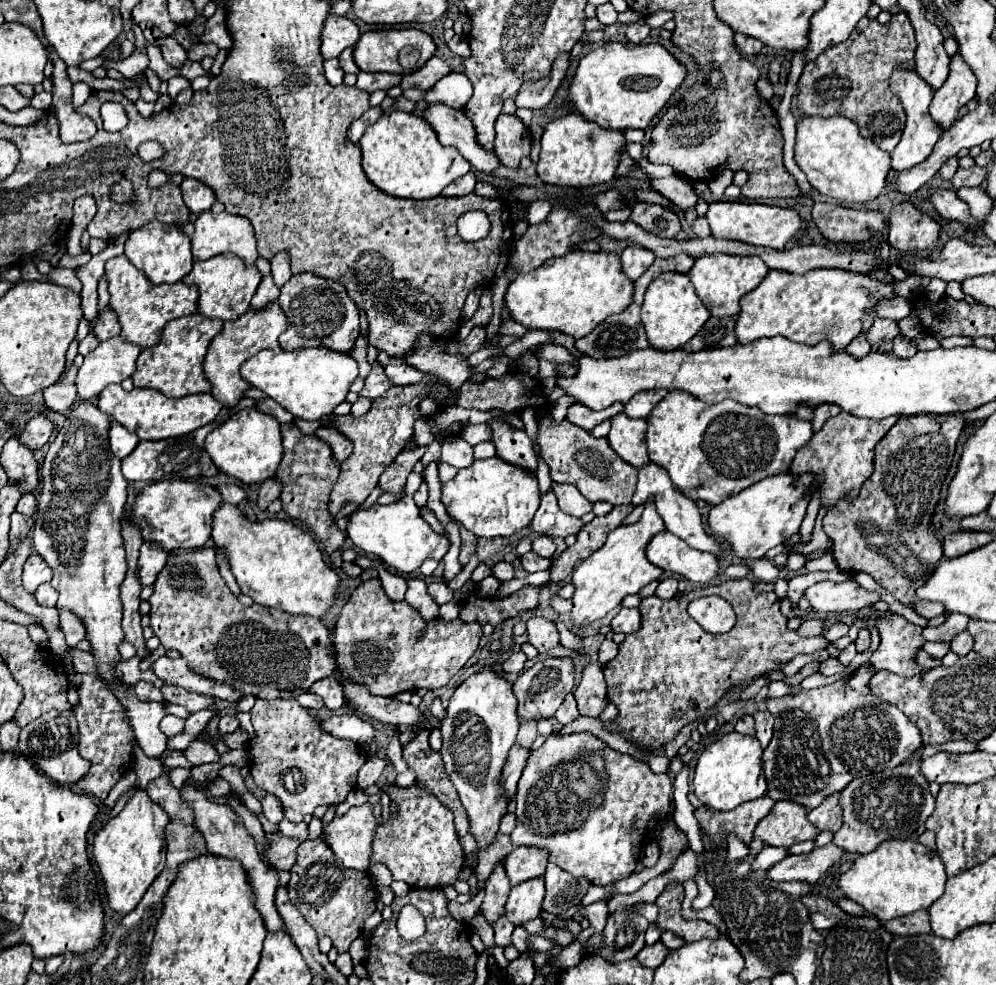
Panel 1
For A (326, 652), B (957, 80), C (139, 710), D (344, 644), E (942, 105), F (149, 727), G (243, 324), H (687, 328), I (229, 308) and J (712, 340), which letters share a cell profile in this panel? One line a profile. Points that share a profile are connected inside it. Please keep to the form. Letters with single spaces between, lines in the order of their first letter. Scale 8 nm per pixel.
A
B E
C F
D
G
H
I
J

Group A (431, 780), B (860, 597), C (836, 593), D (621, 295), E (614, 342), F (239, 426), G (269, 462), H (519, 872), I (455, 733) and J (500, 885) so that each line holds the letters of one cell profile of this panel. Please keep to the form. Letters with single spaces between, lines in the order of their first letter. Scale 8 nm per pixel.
A
B C
D
E
F G
H
I
J

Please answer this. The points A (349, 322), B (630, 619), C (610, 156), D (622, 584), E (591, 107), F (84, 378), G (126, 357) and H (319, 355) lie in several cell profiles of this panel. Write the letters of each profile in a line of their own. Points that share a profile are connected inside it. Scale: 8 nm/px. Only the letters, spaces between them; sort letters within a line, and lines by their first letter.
A
B
C
D
E
F G
H

